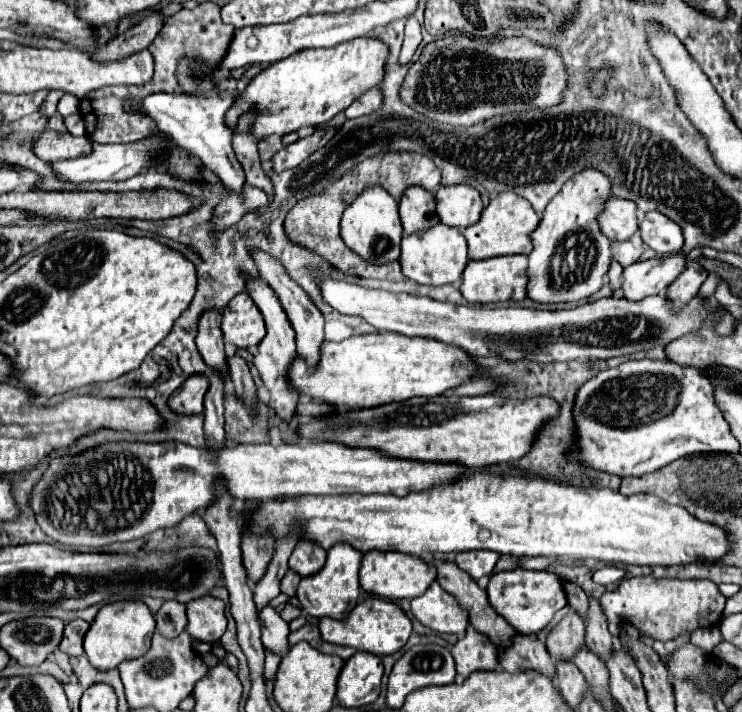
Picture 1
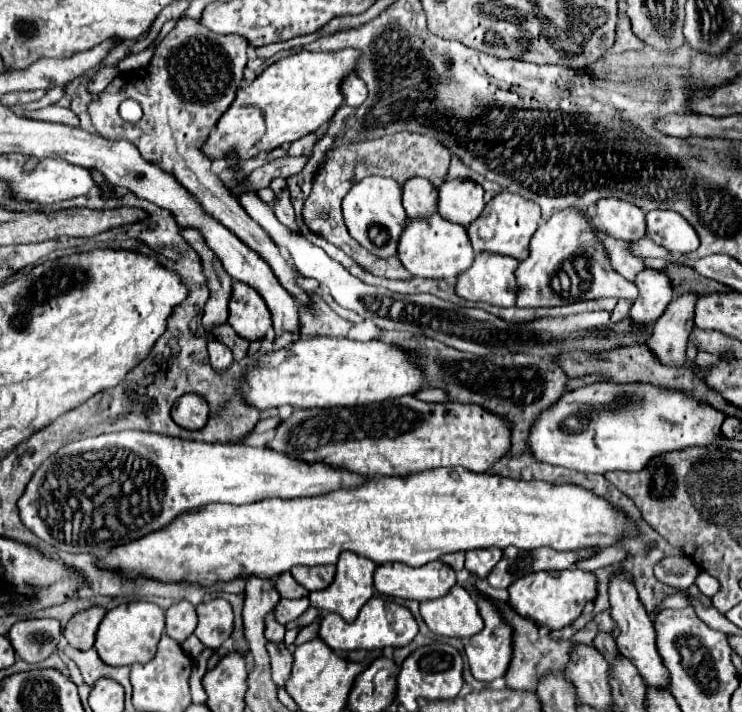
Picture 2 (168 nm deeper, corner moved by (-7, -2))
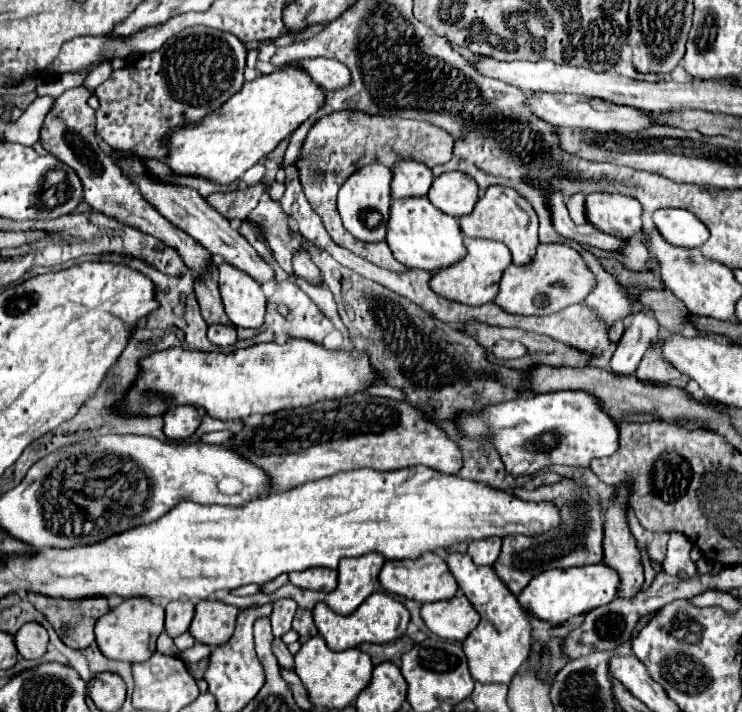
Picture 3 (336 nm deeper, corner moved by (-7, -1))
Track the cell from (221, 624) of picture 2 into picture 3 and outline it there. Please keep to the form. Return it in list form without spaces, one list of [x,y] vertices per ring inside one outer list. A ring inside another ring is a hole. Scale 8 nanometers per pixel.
[[[200,601],[190,625],[190,635],[204,645],[218,647],[232,637],[238,611],[238,607],[220,601]]]

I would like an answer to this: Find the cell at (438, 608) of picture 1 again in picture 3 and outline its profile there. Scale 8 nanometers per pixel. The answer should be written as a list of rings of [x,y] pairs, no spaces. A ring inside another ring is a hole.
[[[456,595],[448,601],[424,603],[422,619],[432,633],[450,641],[464,641],[480,623],[480,615],[466,595]]]

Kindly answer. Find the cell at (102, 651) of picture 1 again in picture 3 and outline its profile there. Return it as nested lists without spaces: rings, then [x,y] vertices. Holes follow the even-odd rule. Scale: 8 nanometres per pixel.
[[[134,597],[124,599],[118,607],[110,609],[104,617],[100,617],[100,621],[96,623],[96,643],[108,659],[140,663],[152,657],[152,653],[156,651],[156,639],[162,631],[164,631],[164,607],[142,597],[138,599]]]

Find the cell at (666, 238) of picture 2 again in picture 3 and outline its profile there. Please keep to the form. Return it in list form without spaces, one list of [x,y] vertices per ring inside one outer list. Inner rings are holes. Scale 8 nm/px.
[[[658,209],[654,213],[654,225],[660,235],[676,247],[702,247],[710,237],[708,227],[684,209]]]

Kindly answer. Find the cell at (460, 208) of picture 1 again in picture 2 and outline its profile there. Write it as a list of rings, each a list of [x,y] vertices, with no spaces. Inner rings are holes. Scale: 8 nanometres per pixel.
[[[446,180],[438,194],[438,214],[454,224],[472,224],[486,206],[482,186],[470,180]]]

